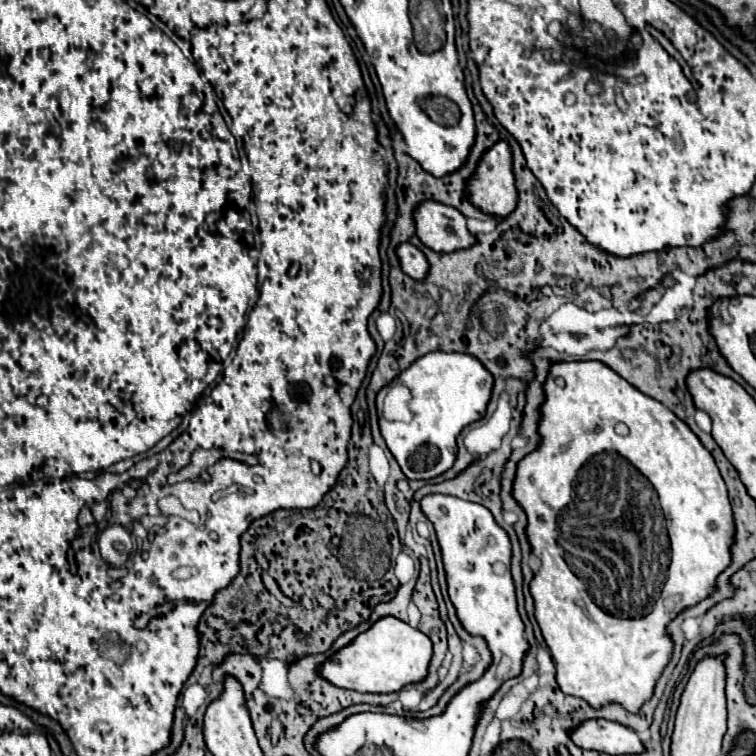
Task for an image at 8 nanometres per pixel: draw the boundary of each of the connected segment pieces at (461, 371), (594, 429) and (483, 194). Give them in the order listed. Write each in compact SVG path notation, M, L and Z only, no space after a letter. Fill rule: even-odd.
M432 351L432 353L416 359L416 363L412 363L412 367L408 367L398 379L410 389L412 398L409 402L409 408L414 417L412 417L410 423L380 419L382 437L384 437L386 445L388 445L388 449L392 451L392 455L396 457L402 473L408 479L434 479L434 477L446 473L454 465L456 453L458 453L456 437L460 435L460 431L464 427L468 427L470 423L480 421L486 415L486 407L488 407L492 387L494 387L494 377L480 363L480 359L476 359L474 355Z
M556 363L550 369L544 391L546 401L542 405L542 421L538 429L542 443L518 463L514 481L514 497L528 515L526 531L532 543L532 553L542 557L542 567L530 583L536 607L534 615L546 645L552 651L558 685L566 695L580 697L594 709L618 703L626 711L638 713L640 707L652 699L656 681L672 659L674 641L666 633L668 623L684 609L694 607L712 595L716 591L718 575L732 563L736 525L728 491L710 451L700 443L694 431L668 407L640 393L604 363ZM558 379L564 381L564 387L558 385ZM644 511L646 529L652 527L650 537L646 537L646 561L630 561L630 565L624 565L622 549L618 549L624 545L616 545L616 541L620 543L620 537L626 535L626 521L632 517L628 527L628 531L634 533L630 535L630 549L640 543L636 531L638 523L642 523ZM604 533L612 533L610 543L604 541ZM564 555L568 555L572 571L598 587L600 593L594 601L598 607L592 607L584 583L570 571Z
M498 141L492 149L488 149L478 165L476 175L468 183L468 197L472 203L482 209L484 213L492 213L496 217L510 215L518 205L518 189L514 185L514 171L512 171L512 149L506 141Z

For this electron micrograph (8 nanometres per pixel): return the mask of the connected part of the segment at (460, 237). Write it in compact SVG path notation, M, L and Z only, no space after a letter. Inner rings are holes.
M434 201L420 203L414 219L420 241L434 251L452 253L476 243L476 237L466 227L466 217L454 207Z

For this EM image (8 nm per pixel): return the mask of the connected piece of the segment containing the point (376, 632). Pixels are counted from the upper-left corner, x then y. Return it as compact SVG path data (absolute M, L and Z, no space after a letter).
M384 617L324 663L320 675L342 689L354 689L360 693L398 693L402 687L426 679L430 659L432 641L428 635L412 629L396 617Z

